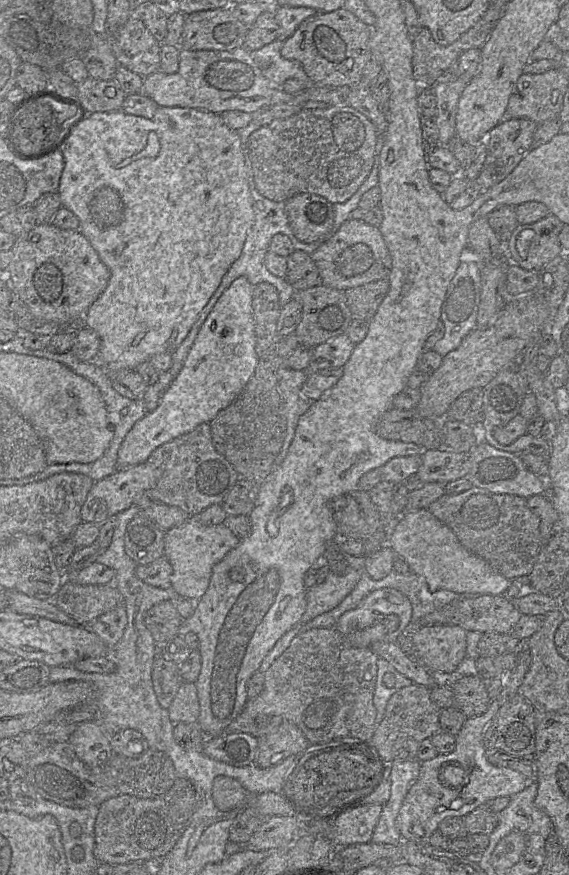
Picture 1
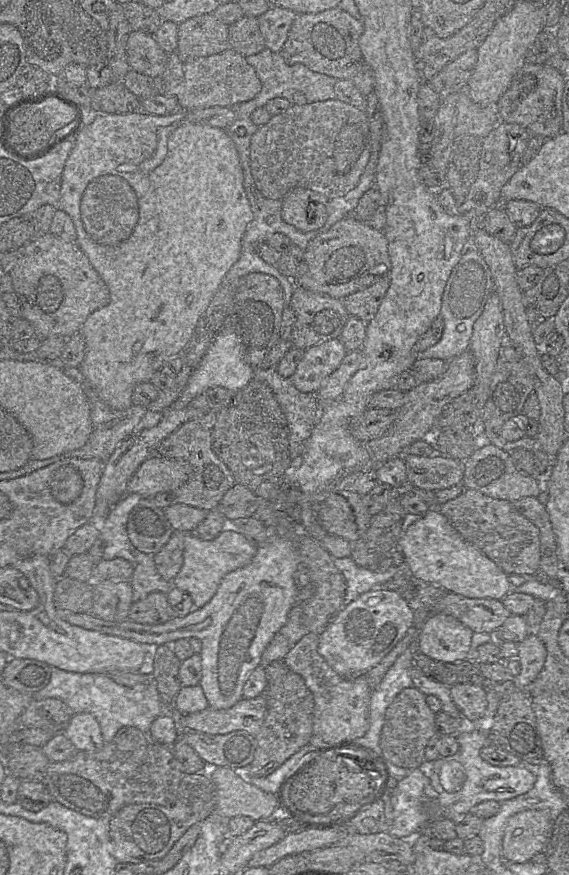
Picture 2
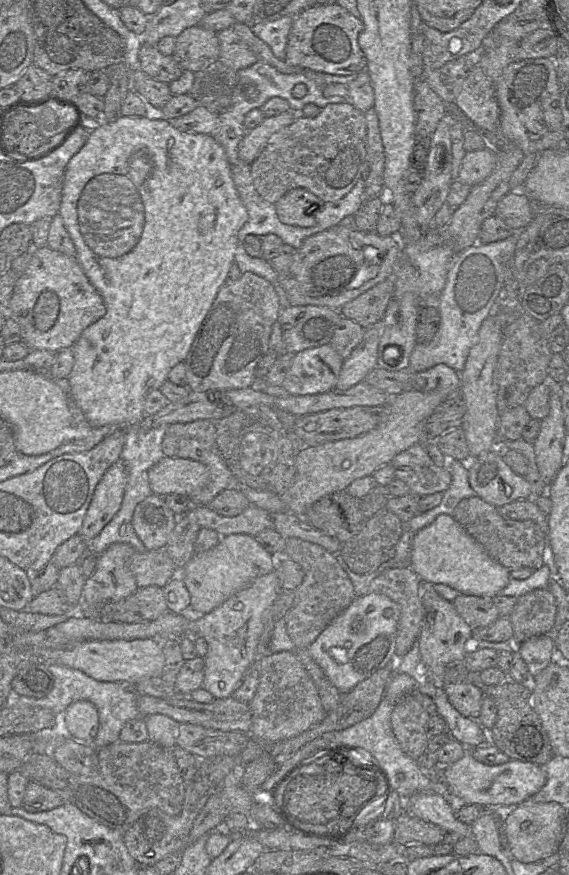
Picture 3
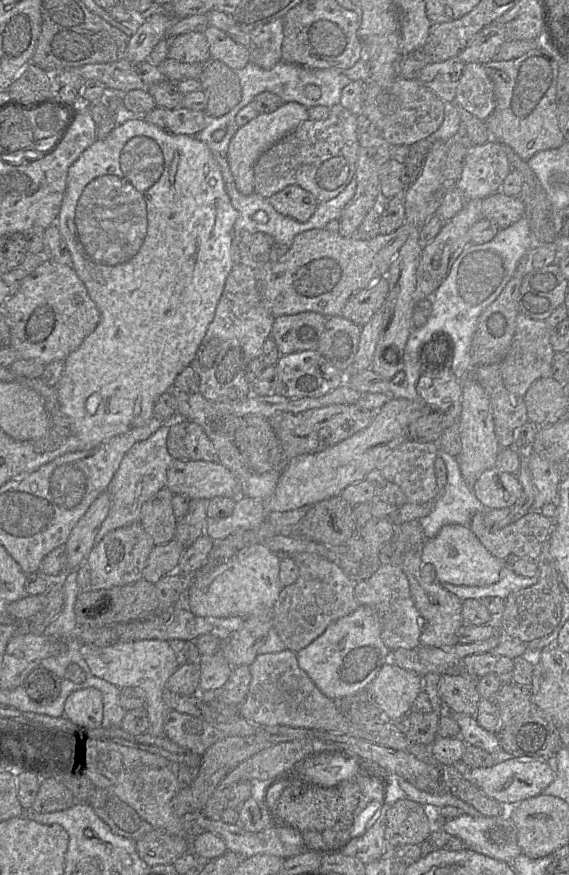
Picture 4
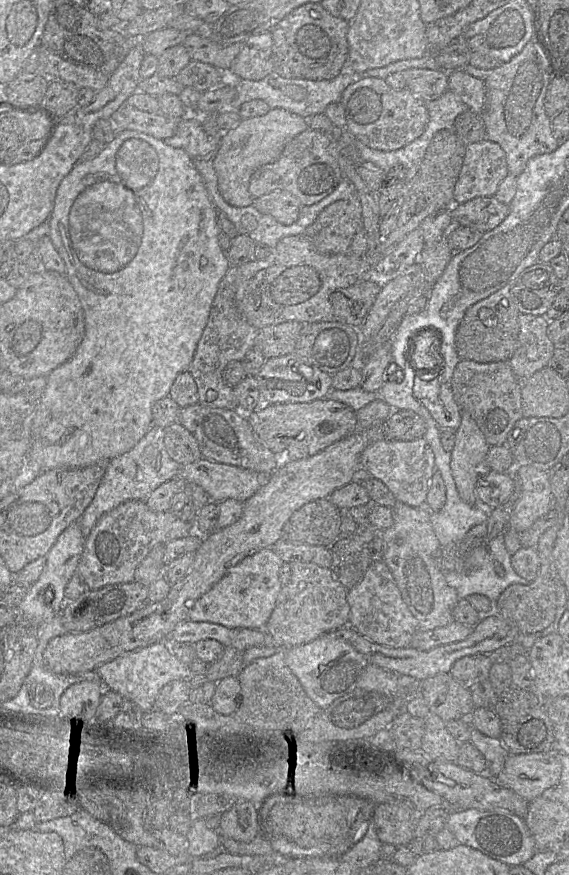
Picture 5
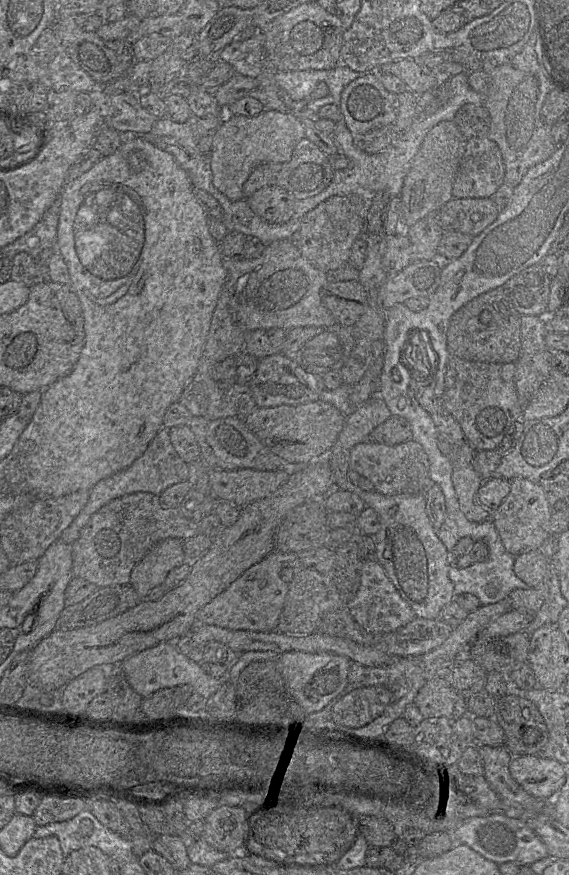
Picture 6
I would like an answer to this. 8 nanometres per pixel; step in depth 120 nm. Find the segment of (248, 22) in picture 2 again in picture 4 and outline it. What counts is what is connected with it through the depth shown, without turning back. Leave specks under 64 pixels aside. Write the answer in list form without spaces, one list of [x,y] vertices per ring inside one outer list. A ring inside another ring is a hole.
[[[209,26],[204,35],[209,46],[210,60],[220,61],[232,70],[241,70],[250,62],[249,49],[237,44],[219,28]]]

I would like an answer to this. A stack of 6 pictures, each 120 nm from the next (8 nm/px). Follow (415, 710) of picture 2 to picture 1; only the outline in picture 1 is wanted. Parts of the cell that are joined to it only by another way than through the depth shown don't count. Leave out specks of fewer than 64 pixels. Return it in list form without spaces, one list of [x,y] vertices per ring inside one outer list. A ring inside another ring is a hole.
[[[417,684],[404,687],[389,699],[384,718],[370,741],[387,764],[415,760],[420,744],[440,731],[441,711],[431,700],[430,688]]]

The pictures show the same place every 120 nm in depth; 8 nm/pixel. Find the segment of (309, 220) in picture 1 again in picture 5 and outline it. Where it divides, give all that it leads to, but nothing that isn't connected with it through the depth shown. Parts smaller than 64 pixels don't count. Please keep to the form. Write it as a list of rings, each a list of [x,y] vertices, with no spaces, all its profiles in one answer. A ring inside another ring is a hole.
[[[274,190],[253,199],[252,205],[261,213],[275,218],[284,225],[297,221],[302,207],[299,199],[286,190]]]

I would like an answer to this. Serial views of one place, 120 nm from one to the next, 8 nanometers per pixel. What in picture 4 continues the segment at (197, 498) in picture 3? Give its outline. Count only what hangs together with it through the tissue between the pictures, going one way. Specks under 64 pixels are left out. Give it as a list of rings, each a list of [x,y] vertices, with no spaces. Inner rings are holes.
[[[188,419],[170,422],[166,446],[174,459],[218,461],[216,450],[204,429]]]

